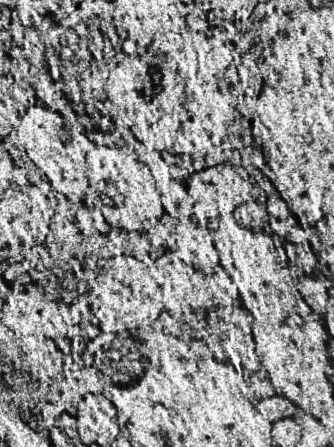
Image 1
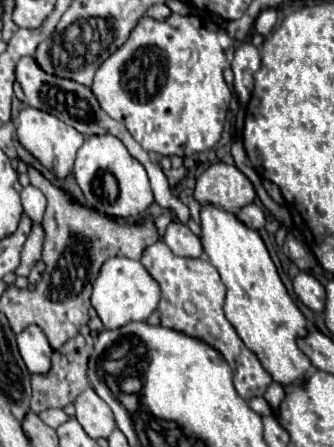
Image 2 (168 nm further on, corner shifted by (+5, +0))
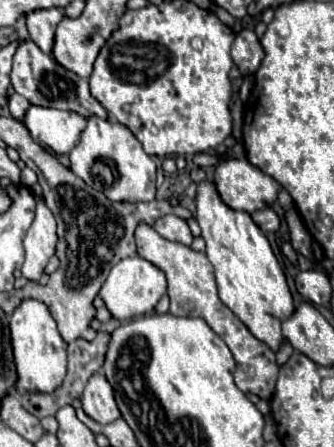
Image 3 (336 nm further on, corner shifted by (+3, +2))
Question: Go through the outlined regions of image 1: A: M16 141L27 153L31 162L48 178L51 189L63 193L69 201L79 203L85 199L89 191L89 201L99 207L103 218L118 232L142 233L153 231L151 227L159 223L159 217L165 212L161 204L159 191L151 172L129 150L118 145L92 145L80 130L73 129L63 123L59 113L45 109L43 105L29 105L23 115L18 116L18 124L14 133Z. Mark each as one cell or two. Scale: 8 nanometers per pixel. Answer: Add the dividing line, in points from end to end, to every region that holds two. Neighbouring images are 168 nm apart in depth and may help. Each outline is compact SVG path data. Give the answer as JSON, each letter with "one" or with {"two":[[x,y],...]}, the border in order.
{"A":{"two":[[92,145],[83,156],[83,171],[89,190]]}}

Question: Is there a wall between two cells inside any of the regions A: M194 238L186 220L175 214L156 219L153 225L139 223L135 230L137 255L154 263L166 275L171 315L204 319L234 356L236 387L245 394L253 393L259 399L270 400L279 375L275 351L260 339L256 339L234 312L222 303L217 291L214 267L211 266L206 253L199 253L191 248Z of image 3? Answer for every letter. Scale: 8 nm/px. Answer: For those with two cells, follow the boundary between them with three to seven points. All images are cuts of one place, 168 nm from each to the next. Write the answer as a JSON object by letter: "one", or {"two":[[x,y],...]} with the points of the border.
{"A":{"two":[[153,225],[153,228],[161,236],[190,246]]}}

